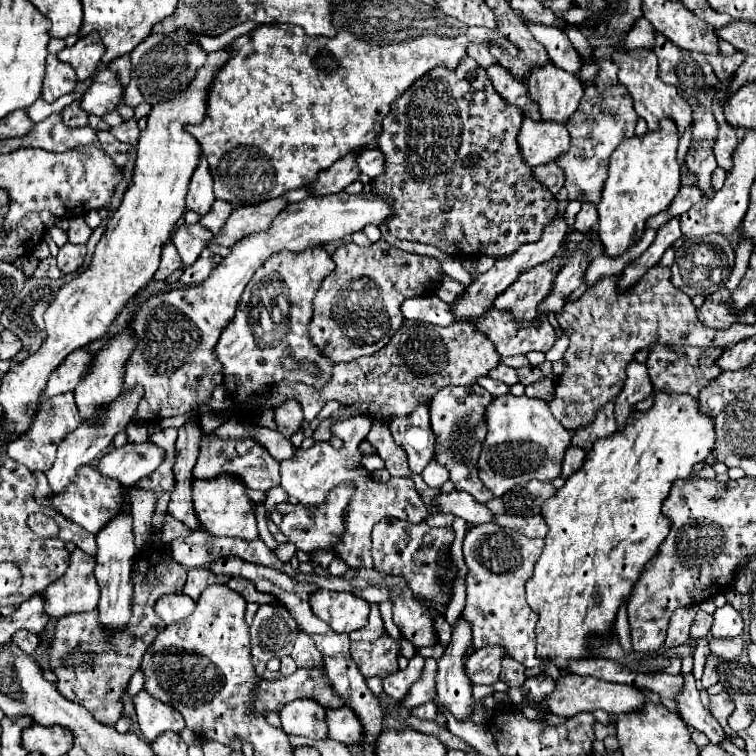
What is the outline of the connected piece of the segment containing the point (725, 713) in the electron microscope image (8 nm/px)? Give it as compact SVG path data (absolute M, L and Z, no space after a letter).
M725 691L710 697L710 713L718 719L718 723L722 725L726 735L734 735L734 731L728 727L728 717L732 715L732 711L734 711L734 703Z

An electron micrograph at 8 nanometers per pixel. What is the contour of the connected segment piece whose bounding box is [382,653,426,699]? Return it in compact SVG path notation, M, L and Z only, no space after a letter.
M414 655L408 663L408 667L404 671L398 671L398 673L392 673L390 677L386 677L382 683L384 683L384 693L394 697L394 699L404 699L410 691L410 687L420 681L422 677L422 669L424 669L424 661L426 657L422 655Z

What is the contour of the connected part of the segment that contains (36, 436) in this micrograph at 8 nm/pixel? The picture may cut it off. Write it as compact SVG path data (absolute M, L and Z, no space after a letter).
M64 393L64 395L52 397L50 401L42 401L38 405L38 413L36 413L36 419L34 419L32 427L24 435L14 437L8 443L6 453L14 461L26 465L30 471L46 473L52 467L52 463L54 463L58 443L62 441L62 437L66 437L66 433L70 433L74 427L78 427L78 421L80 421L80 415L78 415L76 403L72 403L72 393Z

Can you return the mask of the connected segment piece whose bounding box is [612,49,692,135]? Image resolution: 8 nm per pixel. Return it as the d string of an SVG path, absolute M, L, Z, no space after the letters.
M630 49L630 51L616 51L612 55L612 61L618 65L618 83L624 85L634 101L634 109L636 113L646 119L648 129L656 131L658 129L658 121L662 117L670 117L676 121L680 135L684 133L684 129L690 125L692 121L692 109L688 105L688 101L684 101L678 91L674 89L674 85L666 85L660 77L658 77L658 61L654 51L650 49Z

